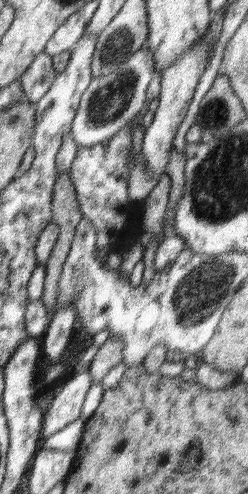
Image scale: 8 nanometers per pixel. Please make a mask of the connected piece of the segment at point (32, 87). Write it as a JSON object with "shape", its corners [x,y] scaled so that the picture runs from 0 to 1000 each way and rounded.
{"shape":[[[157,107],[77,156],[97,194],[125,209],[161,204],[214,170],[230,144],[214,138],[214,119],[194,109]]]}

